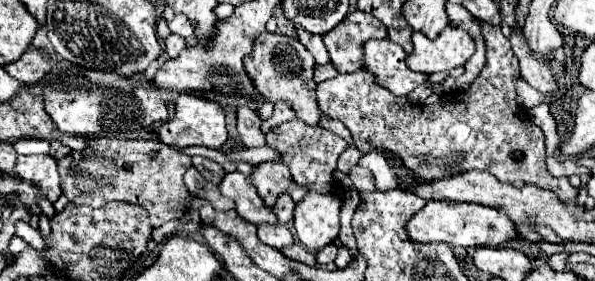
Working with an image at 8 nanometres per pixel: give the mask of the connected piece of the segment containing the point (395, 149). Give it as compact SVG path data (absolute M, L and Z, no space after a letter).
M479 19L481 35L485 41L487 57L485 67L475 79L475 83L467 91L453 91L443 93L441 99L435 105L417 105L409 103L407 97L395 97L387 89L371 83L369 85L369 71L355 71L347 75L337 75L333 79L327 79L317 85L317 103L323 115L329 119L339 119L353 137L355 147L361 155L367 155L369 151L377 151L381 155L395 155L395 159L403 161L403 167L415 177L417 183L433 183L451 175L459 175L471 169L489 171L499 181L515 183L515 179L523 181L525 185L535 185L541 189L549 189L561 199L571 199L571 195L577 195L579 191L571 187L567 178L555 178L545 167L545 137L543 131L529 119L527 111L515 101L517 89L515 81L521 77L517 57L511 51L511 43L497 25L485 23Z

